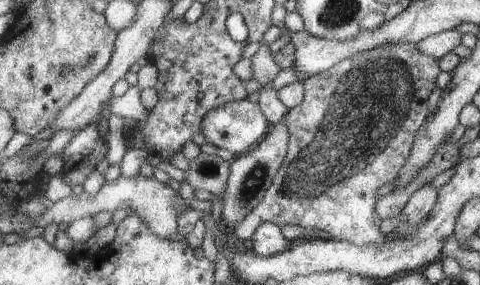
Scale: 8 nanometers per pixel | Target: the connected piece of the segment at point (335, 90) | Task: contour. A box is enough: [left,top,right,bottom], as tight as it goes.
[225,43,441,246]

